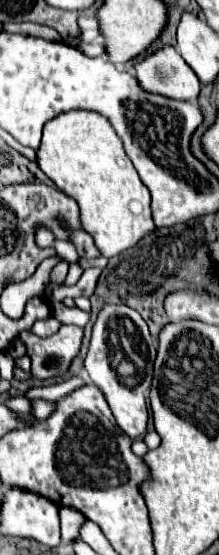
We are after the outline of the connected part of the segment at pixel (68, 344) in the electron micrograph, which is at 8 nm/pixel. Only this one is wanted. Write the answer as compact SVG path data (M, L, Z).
M61 326L57 334L49 338L41 338L31 330L19 334L19 340L27 348L27 356L31 358L31 374L37 378L51 378L63 374L71 360L77 356L81 348L83 328L79 326Z

